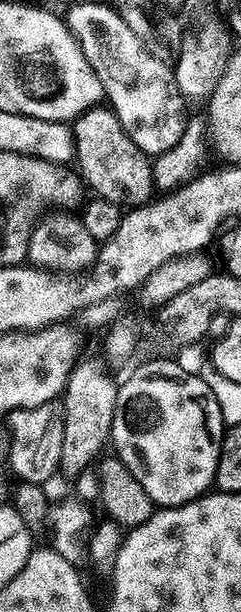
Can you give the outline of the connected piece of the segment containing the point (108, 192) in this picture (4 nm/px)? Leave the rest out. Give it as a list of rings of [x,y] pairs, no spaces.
[[[95,107],[74,118],[74,155],[76,169],[83,182],[94,188],[97,196],[123,207],[145,205],[155,196],[154,166],[151,158],[128,139],[113,108]]]

